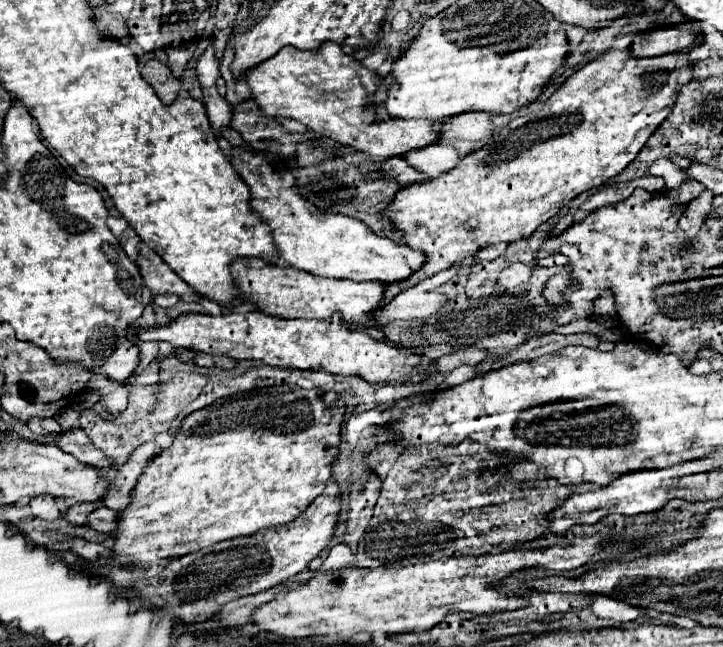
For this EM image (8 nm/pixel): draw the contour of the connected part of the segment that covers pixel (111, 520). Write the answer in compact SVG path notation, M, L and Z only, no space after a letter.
M100 507L100 509L90 513L88 527L96 529L96 531L102 531L102 533L112 533L116 529L116 521L118 521L116 511L112 511L108 507Z

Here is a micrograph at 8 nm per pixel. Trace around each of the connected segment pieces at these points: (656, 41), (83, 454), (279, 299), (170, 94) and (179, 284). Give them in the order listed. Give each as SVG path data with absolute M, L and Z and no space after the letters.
M682 23L678 27L660 27L650 33L638 35L632 45L632 55L656 57L690 47L694 43L694 33L688 31L690 25L692 23Z
M70 429L58 435L58 447L64 449L66 453L74 455L76 459L80 459L86 465L92 467L100 467L100 469L110 469L114 465L112 457L104 455L100 449L96 449L92 445L92 441L88 439L88 435L84 433L84 429Z
M236 259L232 263L232 277L236 287L244 293L244 301L260 305L260 309L268 315L276 315L280 319L328 319L340 311L348 323L382 329L382 325L376 323L374 313L384 307L382 299L386 283L320 279L300 269L268 265L262 259Z
M148 61L142 69L142 77L152 85L164 105L172 105L180 93L180 81L172 77L170 69L162 61Z
M140 243L138 265L140 265L142 277L144 277L144 285L152 291L152 297L164 295L164 293L174 293L178 297L192 295L196 301L202 299L162 261L162 257L156 251L152 251L144 243Z

